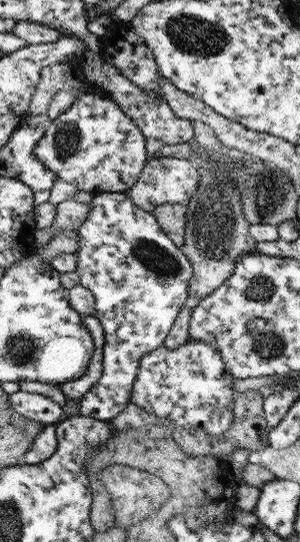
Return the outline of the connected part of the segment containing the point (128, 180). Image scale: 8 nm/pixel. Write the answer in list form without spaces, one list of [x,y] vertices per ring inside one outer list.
[[[95,92],[77,97],[63,114],[50,121],[45,133],[34,146],[34,155],[79,191],[94,195],[129,191],[147,166],[147,140],[141,129],[116,101]]]

